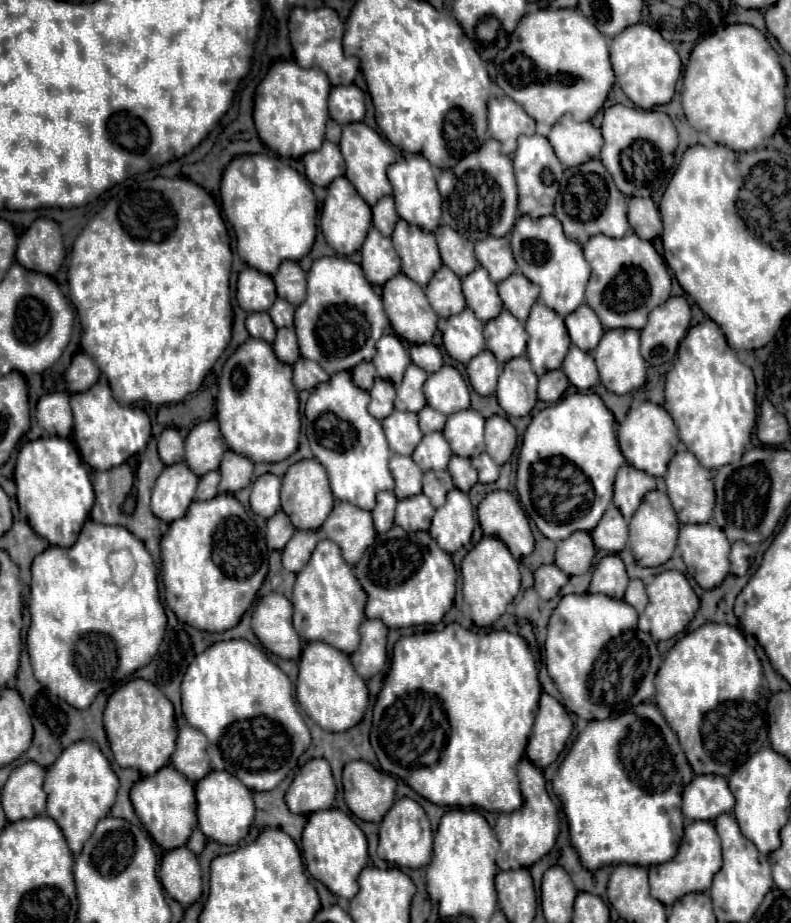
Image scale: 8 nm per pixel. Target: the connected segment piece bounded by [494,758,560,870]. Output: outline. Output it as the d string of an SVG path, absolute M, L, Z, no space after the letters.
M522 758L518 764L518 778L522 786L522 796L524 796L524 806L516 812L510 814L500 814L498 824L496 824L496 836L500 842L500 850L496 854L496 864L500 870L516 870L516 868L530 868L536 864L542 856L546 856L556 838L558 838L558 810L554 802L550 800L546 792L546 782L542 776L542 770L530 764L530 760Z

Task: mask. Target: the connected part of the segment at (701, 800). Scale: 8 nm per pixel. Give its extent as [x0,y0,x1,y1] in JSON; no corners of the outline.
[682,776,736,822]

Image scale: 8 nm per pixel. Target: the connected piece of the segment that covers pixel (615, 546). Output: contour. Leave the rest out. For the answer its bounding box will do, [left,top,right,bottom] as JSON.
[590,506,628,554]

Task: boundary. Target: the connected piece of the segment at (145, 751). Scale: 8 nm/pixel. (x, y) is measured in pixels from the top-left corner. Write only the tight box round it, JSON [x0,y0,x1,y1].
[104,680,178,776]

